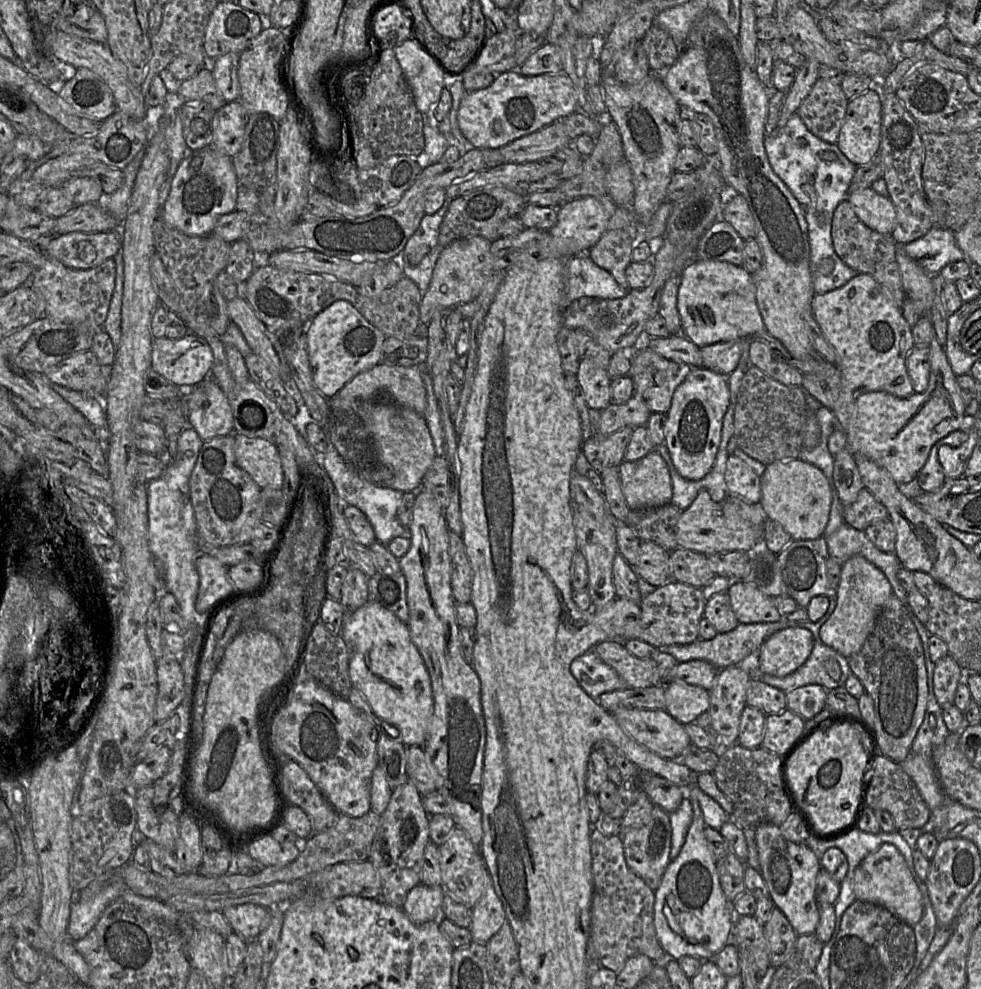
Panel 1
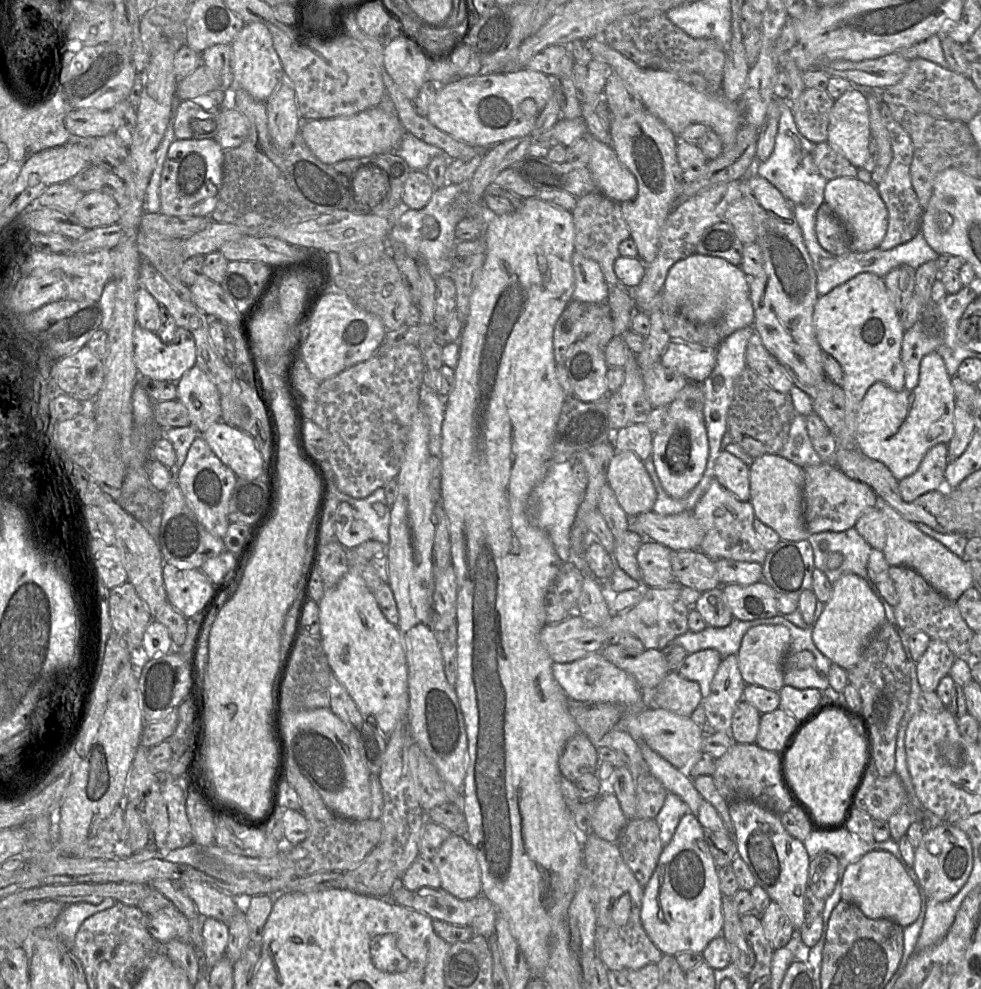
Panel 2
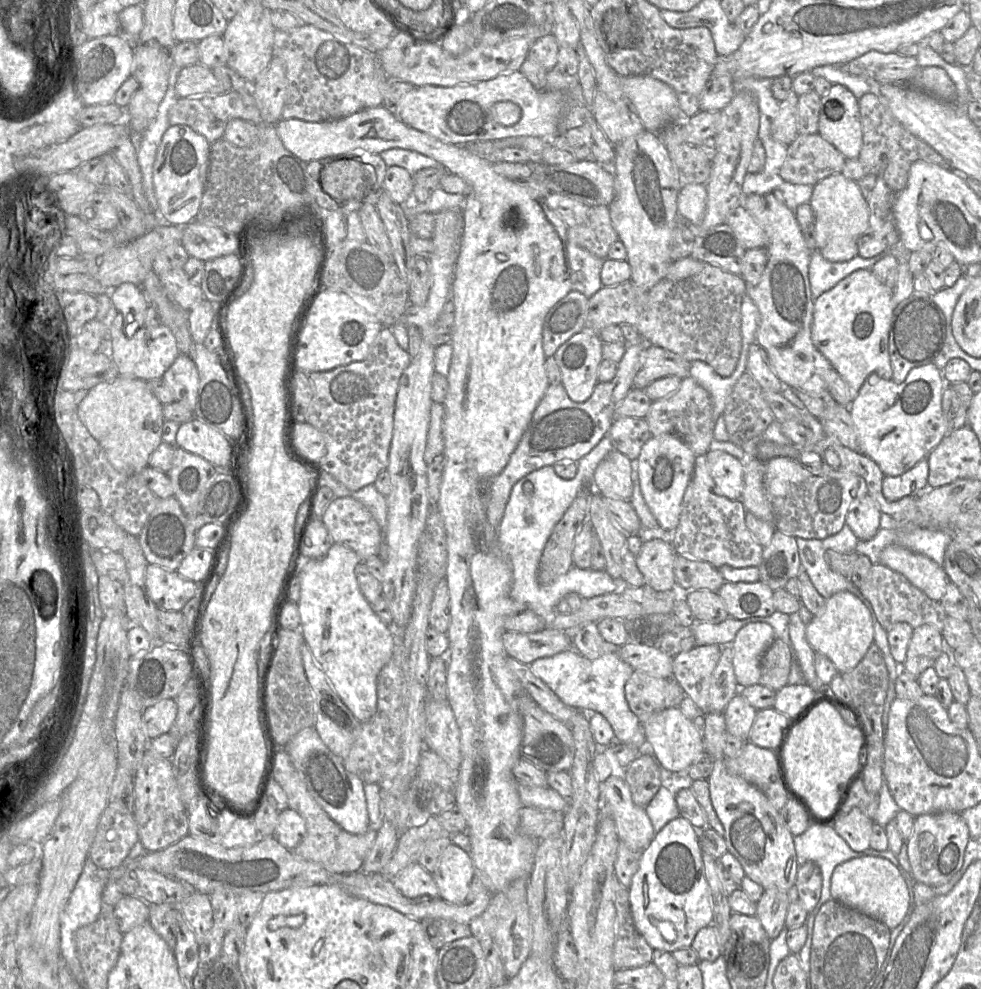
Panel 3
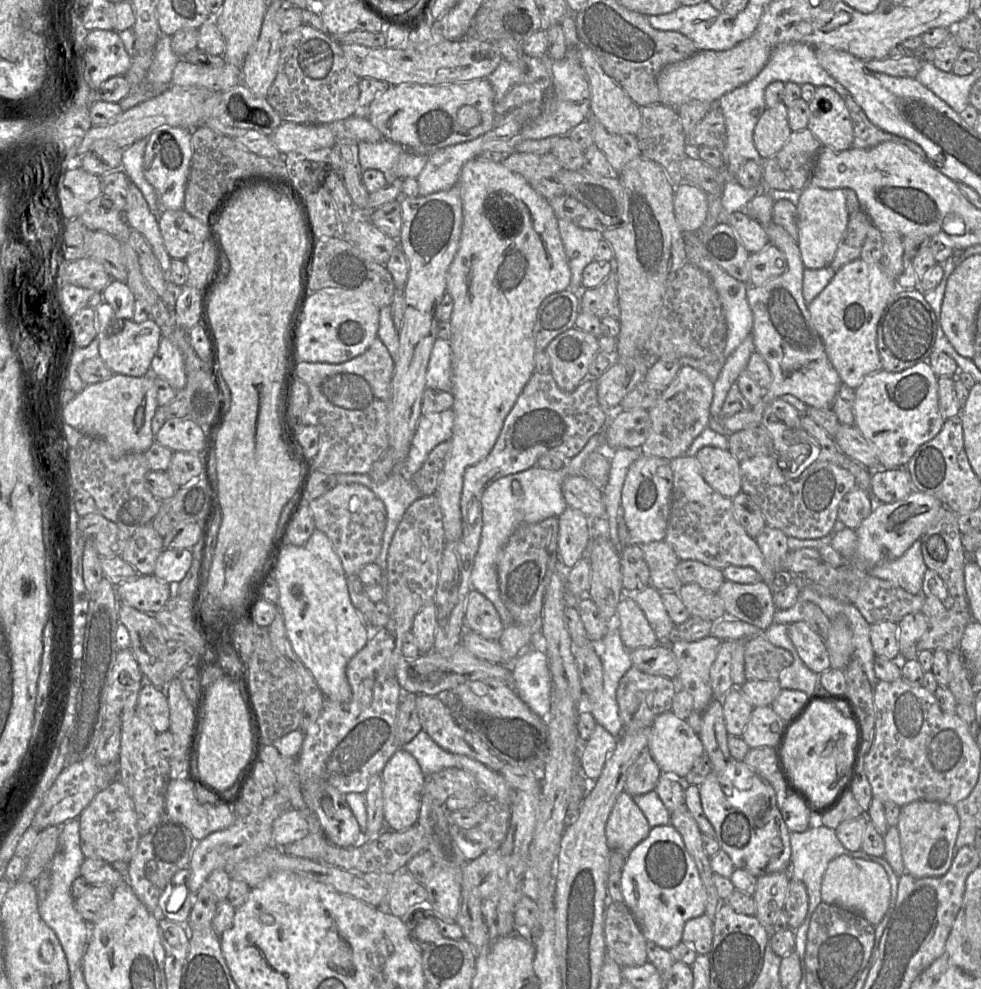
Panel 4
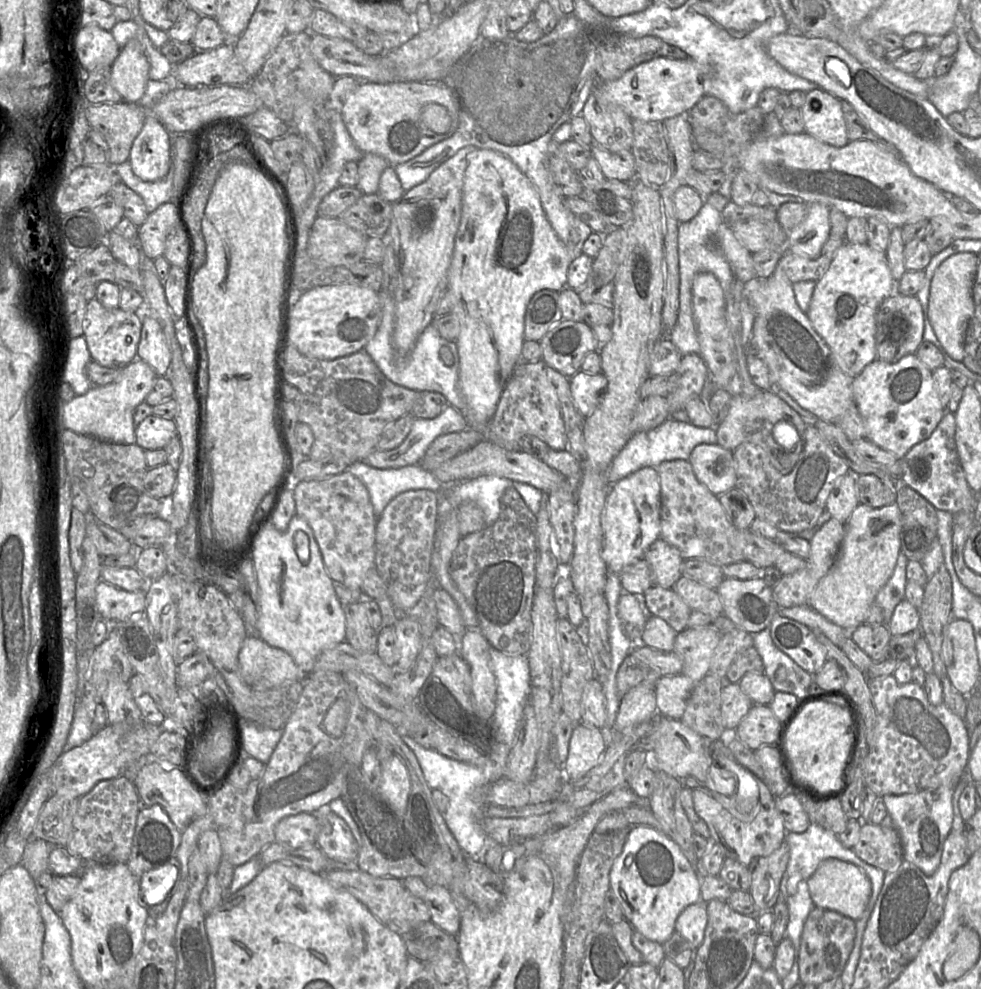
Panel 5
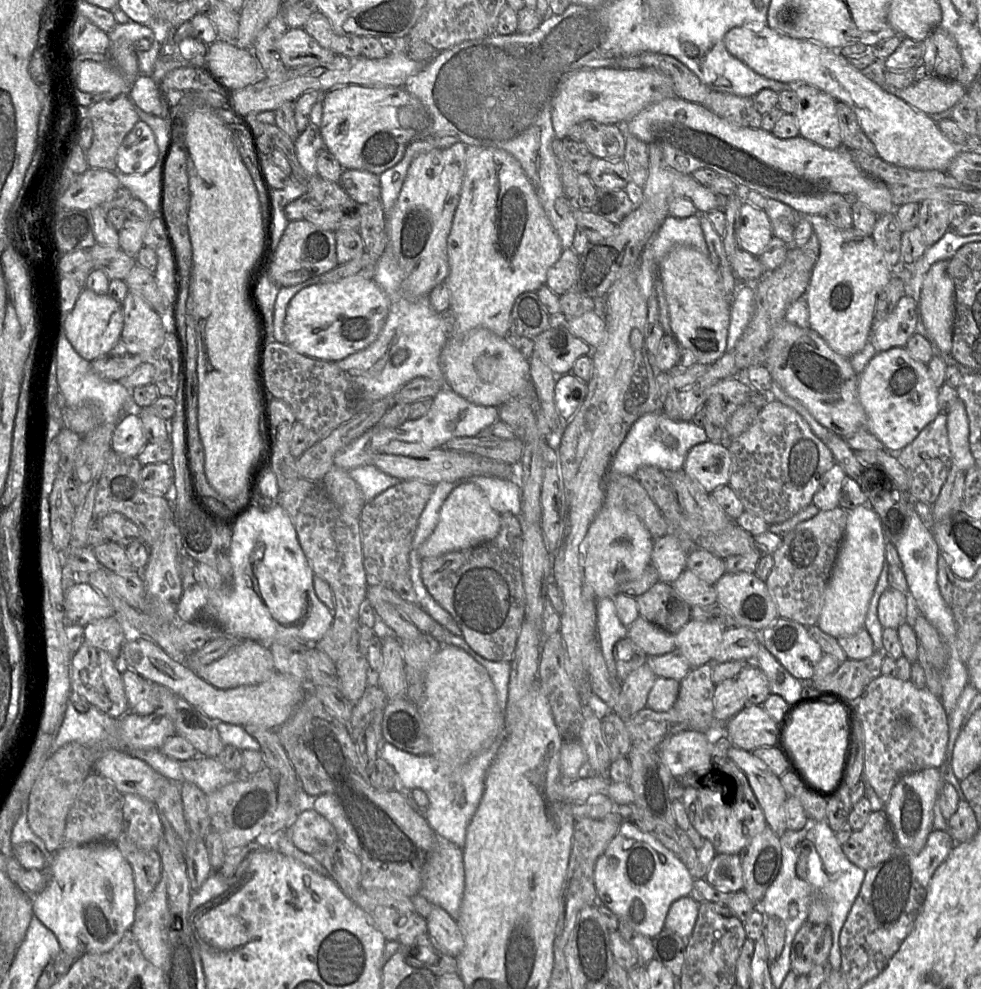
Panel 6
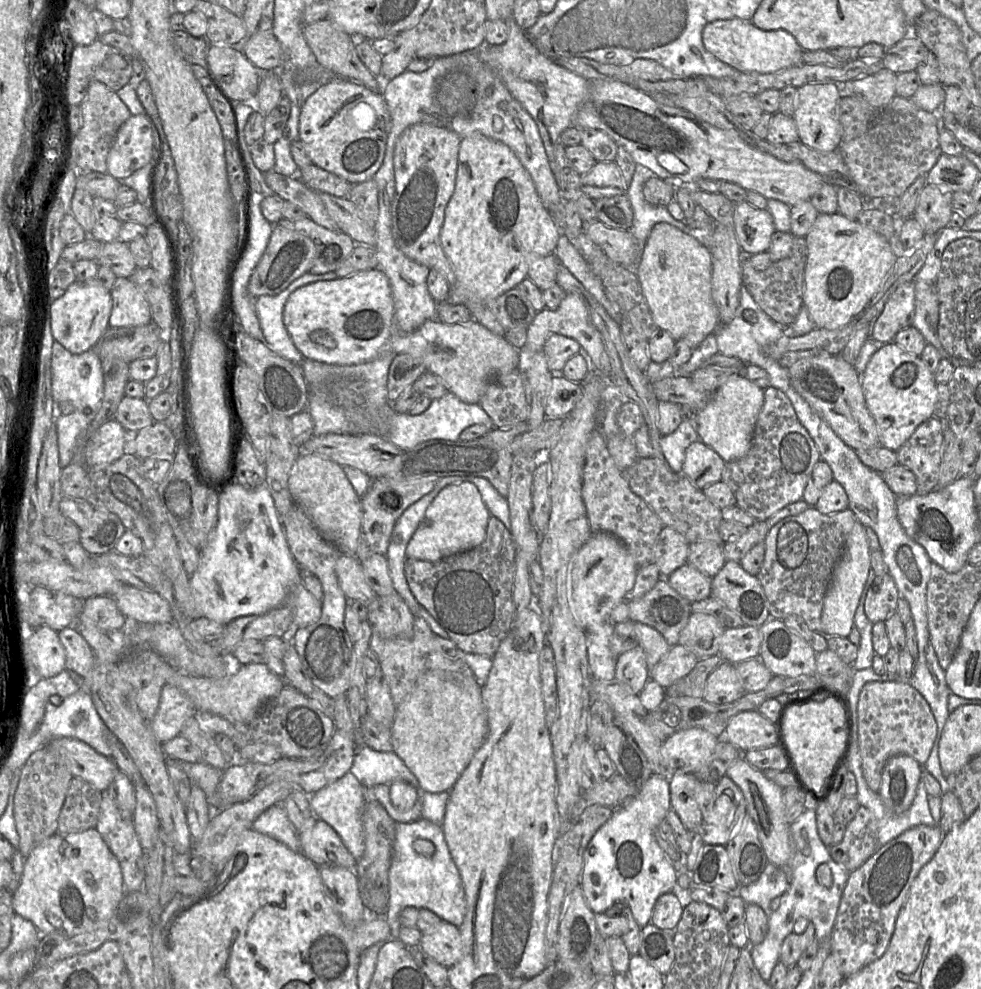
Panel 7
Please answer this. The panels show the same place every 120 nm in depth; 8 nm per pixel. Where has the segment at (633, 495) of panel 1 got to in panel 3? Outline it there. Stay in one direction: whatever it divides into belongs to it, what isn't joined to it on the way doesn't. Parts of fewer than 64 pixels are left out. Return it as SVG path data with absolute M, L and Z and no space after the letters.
M613 449L595 469L592 484L603 497L630 501L633 494L632 471L633 462Z

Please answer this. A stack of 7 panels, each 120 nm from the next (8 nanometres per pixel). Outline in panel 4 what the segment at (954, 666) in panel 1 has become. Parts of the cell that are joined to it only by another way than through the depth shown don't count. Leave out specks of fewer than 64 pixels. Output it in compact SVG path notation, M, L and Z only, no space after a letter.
M921 612L910 613L898 622L898 642L902 660L917 658L917 643L926 634L929 626L929 620Z

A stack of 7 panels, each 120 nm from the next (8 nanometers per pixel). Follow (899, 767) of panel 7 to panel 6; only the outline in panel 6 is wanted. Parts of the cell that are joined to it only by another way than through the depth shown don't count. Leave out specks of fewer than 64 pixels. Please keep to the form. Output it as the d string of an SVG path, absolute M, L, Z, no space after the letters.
M927 768L903 776L892 788L889 800L884 804L884 813L899 848L912 853L918 853L924 848L929 834L934 830L933 807L943 782L939 768Z

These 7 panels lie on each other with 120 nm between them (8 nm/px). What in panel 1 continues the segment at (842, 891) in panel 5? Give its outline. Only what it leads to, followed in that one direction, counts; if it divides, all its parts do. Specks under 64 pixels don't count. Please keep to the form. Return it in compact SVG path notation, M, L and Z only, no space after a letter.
M882 845L858 864L853 876L853 892L856 900L883 907L911 927L922 918L924 906L921 891L903 856L894 845Z

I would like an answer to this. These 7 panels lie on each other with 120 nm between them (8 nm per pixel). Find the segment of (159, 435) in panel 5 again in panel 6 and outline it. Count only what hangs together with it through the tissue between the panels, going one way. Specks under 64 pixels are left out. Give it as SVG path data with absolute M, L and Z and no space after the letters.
M129 412L123 415L112 433L112 449L123 456L137 457L147 443L138 413Z

